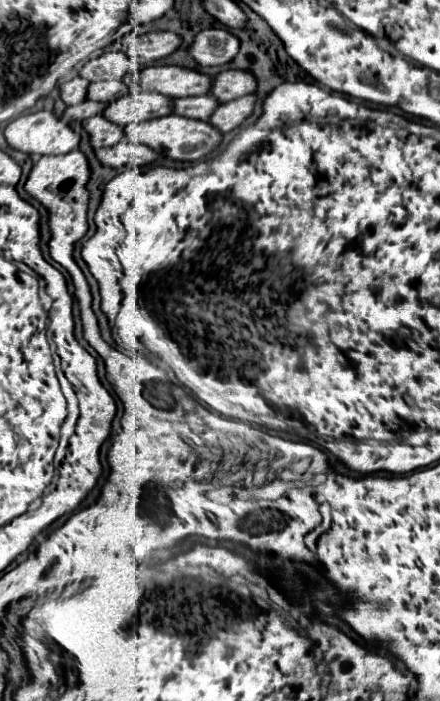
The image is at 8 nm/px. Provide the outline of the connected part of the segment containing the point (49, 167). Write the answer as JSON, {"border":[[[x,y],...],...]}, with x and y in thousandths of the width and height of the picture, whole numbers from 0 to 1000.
{"border":[[[168,213],[150,221],[132,221],[132,224],[91,224],[64,255],[59,255],[59,275],[73,278],[91,292],[100,292],[109,298],[109,324],[114,324],[114,367],[136,375],[164,395],[168,409],[173,409],[173,427],[182,432],[182,444],[186,444],[186,464],[191,464],[191,484],[223,501],[223,506],[236,512],[241,521],[241,489],[227,478],[223,461],[218,461],[218,449],[209,444],[209,418],[205,409],[195,404],[191,389],[182,387],[182,381],[173,378],[164,358],[168,358],[168,347],[177,341],[186,341],[200,330],[200,315],[195,315],[195,301],[200,301],[200,272],[195,272],[195,261],[205,255],[205,238],[195,224]]]}

